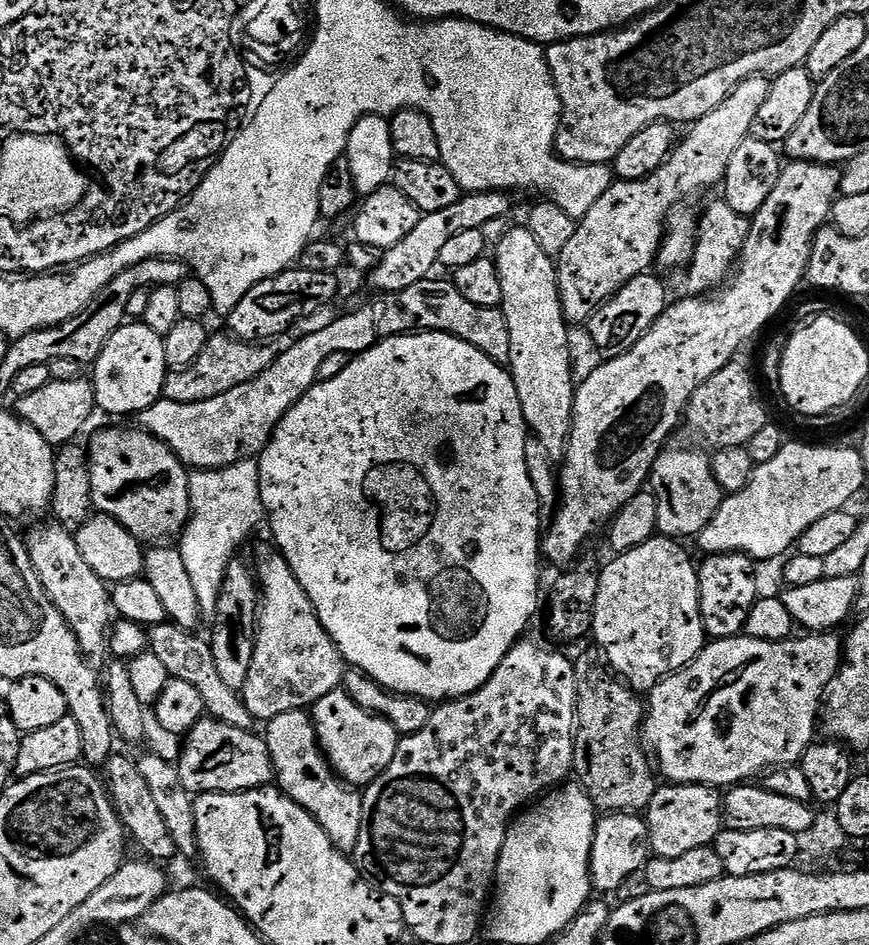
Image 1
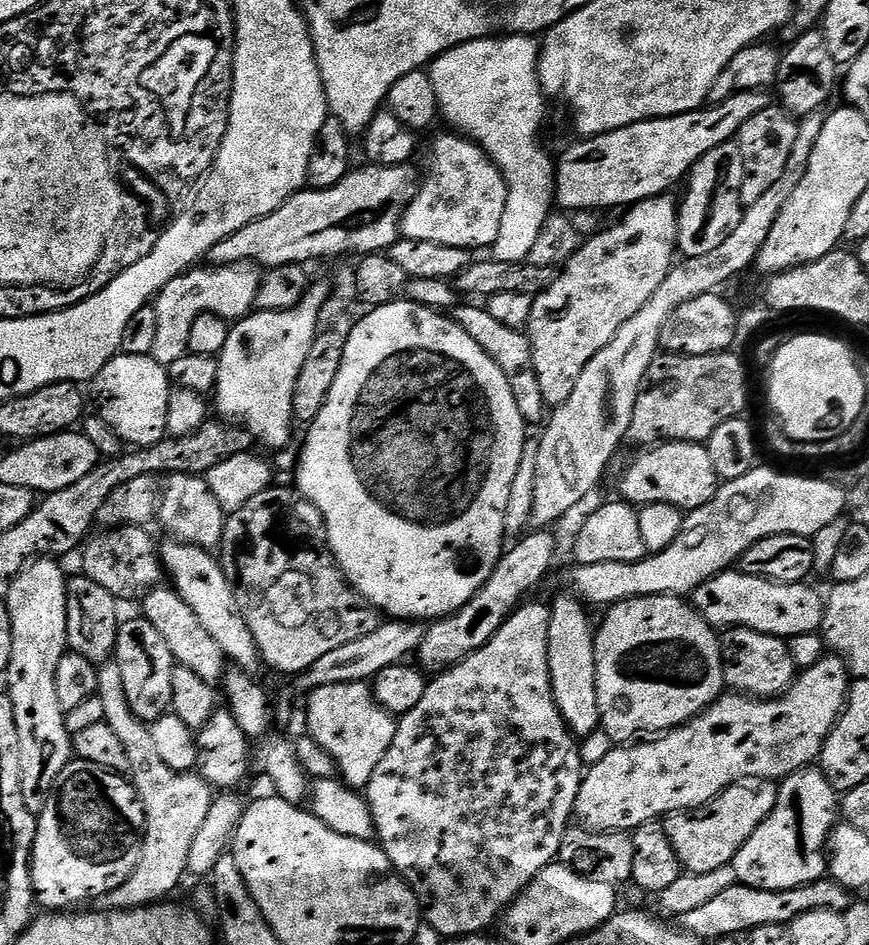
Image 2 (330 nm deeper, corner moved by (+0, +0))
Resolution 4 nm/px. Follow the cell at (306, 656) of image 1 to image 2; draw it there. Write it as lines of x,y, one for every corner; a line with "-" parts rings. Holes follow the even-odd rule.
114,662
99,665
98,690
102,698
102,710
106,713
104,723
114,730
126,749
127,775
136,787
138,798
144,807
144,845
138,858
138,866
118,886
102,897
105,909
131,912
133,908
145,908
169,899
168,896
180,884
183,876
189,875
190,848
214,799
214,789
203,776
195,771
170,770
158,755
151,727
132,714
130,702
126,702
126,686
122,682
122,670

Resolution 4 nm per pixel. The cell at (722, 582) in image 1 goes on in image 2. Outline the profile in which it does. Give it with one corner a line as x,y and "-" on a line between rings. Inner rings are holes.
733,628
722,636
720,653
724,659
724,683
740,694
757,698
775,698
795,682
798,669
790,658
788,640
779,636
762,634
749,628

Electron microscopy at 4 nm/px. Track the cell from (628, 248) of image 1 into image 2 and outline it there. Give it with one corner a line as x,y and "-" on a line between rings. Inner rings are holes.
665,194
631,205
623,213
621,224
589,240
587,237
568,263
559,269
556,281
534,297
526,335
532,347
534,370
538,374
538,386
545,405
562,405
570,394
574,394
574,386
578,386
578,378
582,378
582,370
586,370
590,358
594,358
594,354
598,354
598,350
602,350
614,334
618,334
618,330
622,330
622,326
630,322
646,302
650,302
650,298
654,298
654,290
666,282
678,256
676,239
680,209
677,197
674,197

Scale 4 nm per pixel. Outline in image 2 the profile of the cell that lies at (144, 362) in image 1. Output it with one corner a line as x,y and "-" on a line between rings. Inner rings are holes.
117,354
94,381
100,391
98,415
120,436
125,445
149,448
168,436
166,406
170,402
173,385
168,370
152,355
129,356

